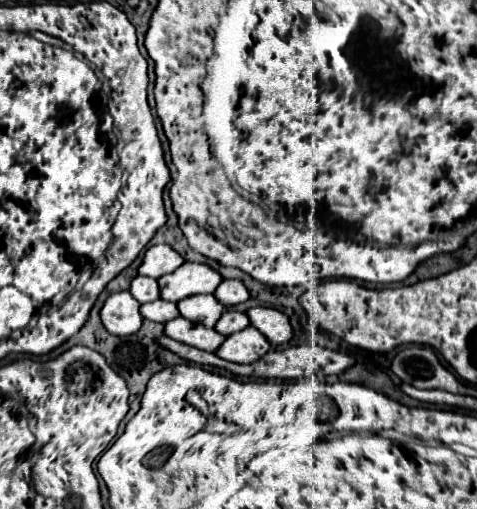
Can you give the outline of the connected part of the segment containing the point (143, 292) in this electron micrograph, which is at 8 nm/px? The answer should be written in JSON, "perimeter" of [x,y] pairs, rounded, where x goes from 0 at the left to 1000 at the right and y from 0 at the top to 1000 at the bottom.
{"perimeter":[[[287,542],[279,554],[275,554],[275,578],[283,582],[283,589],[291,589],[296,597],[304,593],[321,593],[321,589],[333,589],[338,578],[333,578],[333,558],[325,546],[308,546],[308,542]]]}

